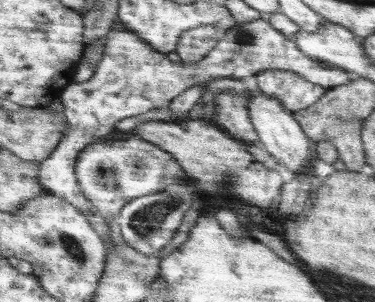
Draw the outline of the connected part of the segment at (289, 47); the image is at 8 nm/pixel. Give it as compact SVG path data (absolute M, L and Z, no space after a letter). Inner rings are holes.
M265 17L238 23L221 33L219 44L201 61L186 65L170 61L166 54L154 50L140 36L125 28L119 20L113 22L113 28L107 35L105 45L107 46L105 54L97 65L93 78L85 83L70 83L63 88L59 96L64 104L66 120L72 130L65 132L53 154L41 163L40 183L48 191L78 207L90 220L90 226L106 243L110 242L107 220L97 214L96 207L81 191L80 181L76 175L76 163L80 152L89 144L100 141L114 131L114 125L118 121L152 109L166 108L176 96L207 80L214 81L228 77L244 79L247 76L256 76L262 71L283 70L295 72L318 86L331 89L346 84L353 76L348 71L305 55L294 41L278 32L278 29L275 29Z

